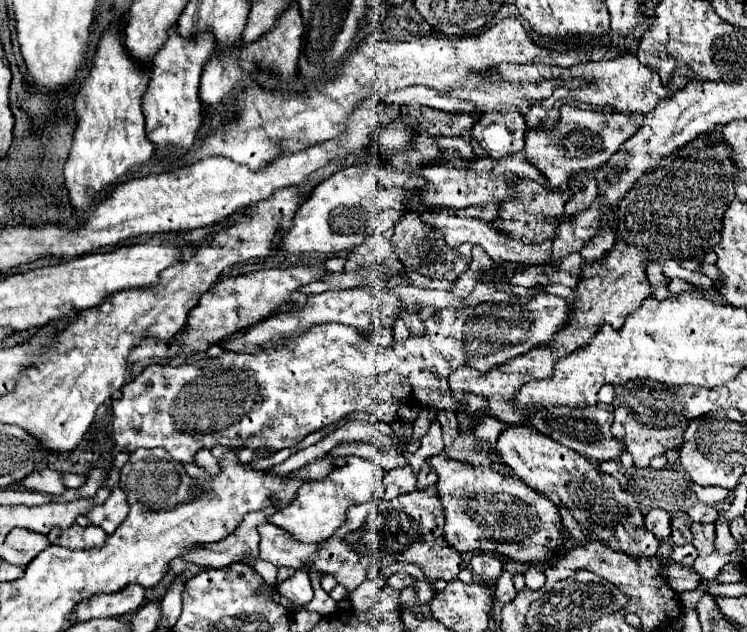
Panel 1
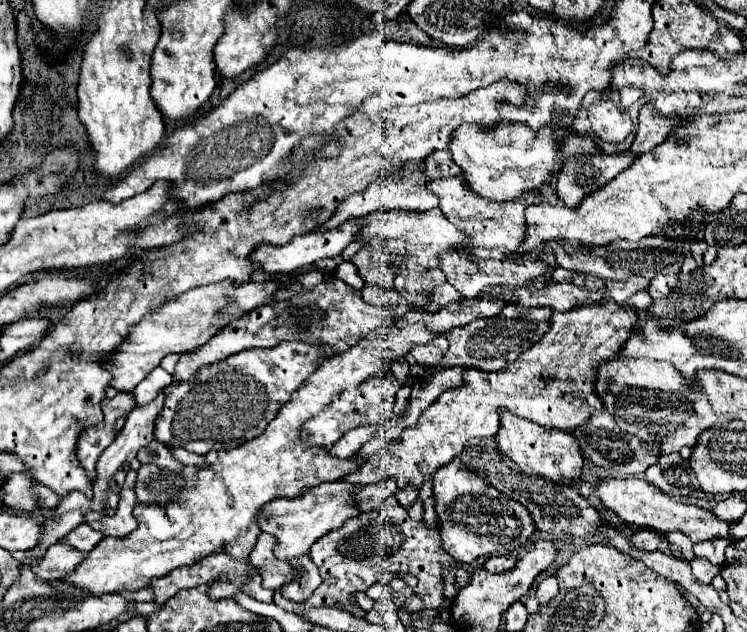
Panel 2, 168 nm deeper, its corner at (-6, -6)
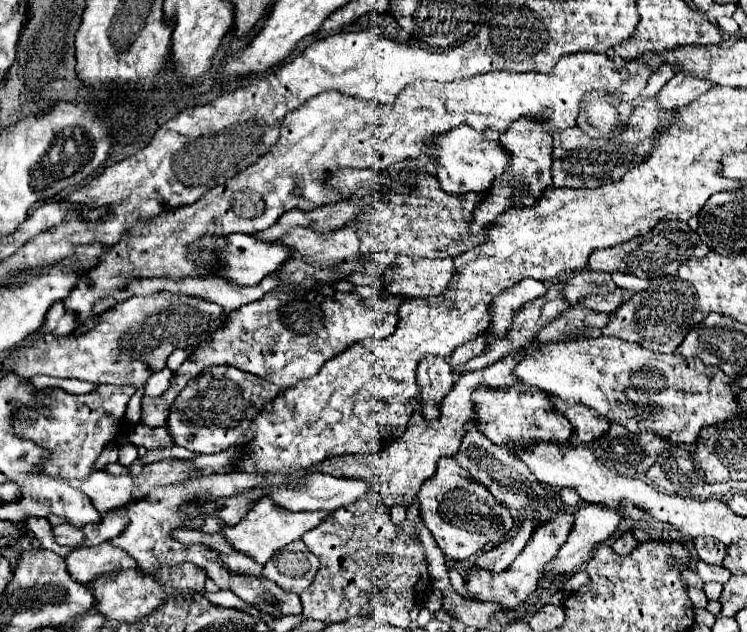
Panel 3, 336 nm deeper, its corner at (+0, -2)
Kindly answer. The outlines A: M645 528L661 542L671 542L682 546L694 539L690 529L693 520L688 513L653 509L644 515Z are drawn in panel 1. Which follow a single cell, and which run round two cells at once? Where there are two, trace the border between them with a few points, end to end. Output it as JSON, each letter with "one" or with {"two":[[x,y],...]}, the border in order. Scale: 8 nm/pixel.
{"A":{"two":[[670,513],[669,527],[670,541]]}}

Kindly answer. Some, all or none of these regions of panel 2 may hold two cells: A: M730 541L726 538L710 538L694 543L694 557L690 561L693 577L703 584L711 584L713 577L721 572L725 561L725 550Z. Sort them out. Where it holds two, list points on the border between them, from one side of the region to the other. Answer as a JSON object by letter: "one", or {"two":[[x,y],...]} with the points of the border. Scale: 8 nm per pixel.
{"A":{"two":[[694,557],[704,557],[720,568]]}}

